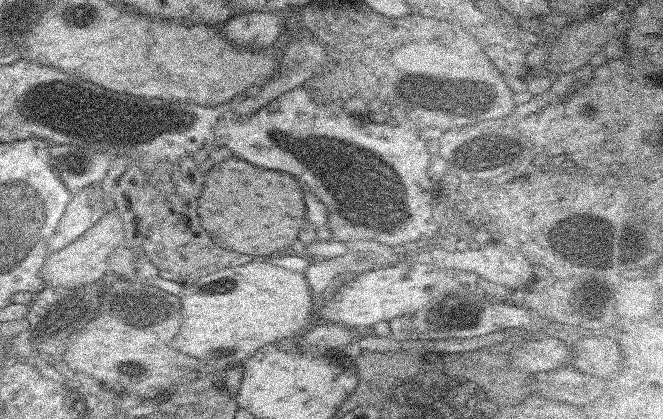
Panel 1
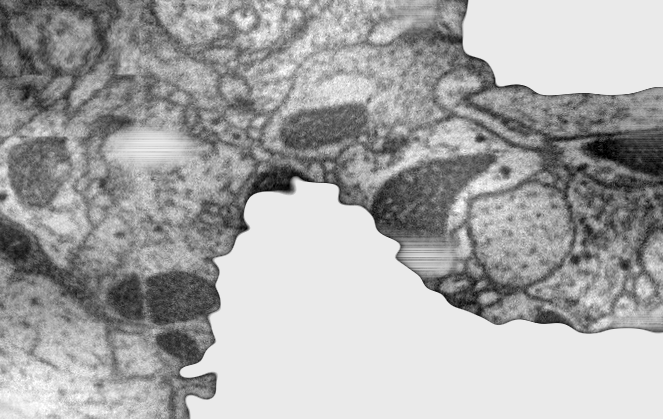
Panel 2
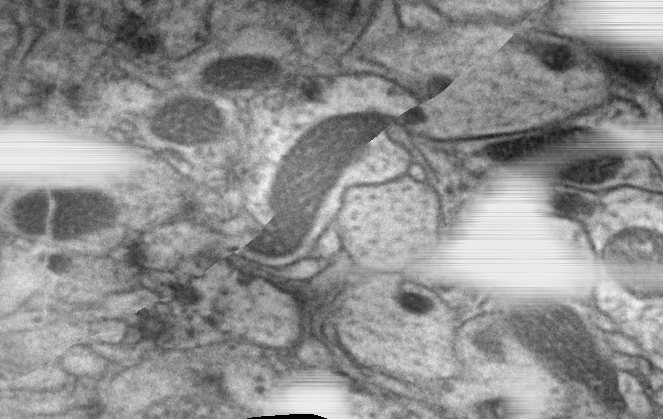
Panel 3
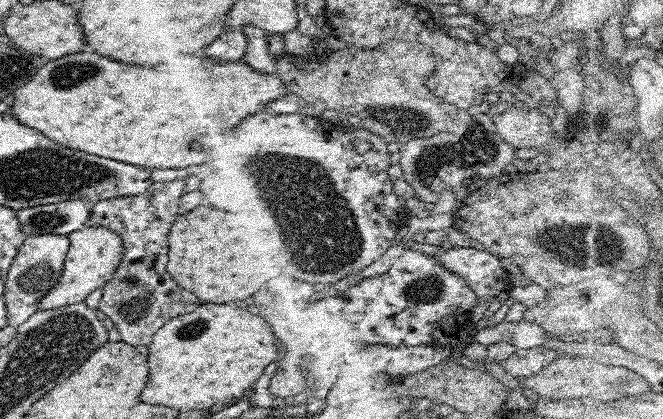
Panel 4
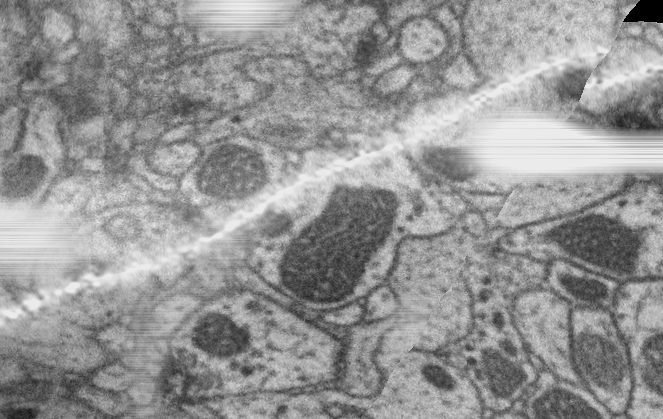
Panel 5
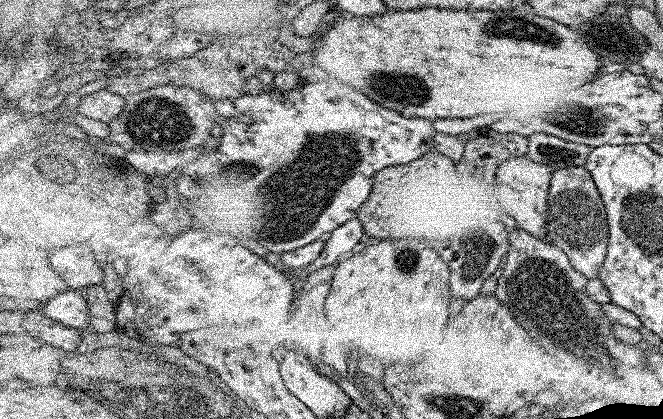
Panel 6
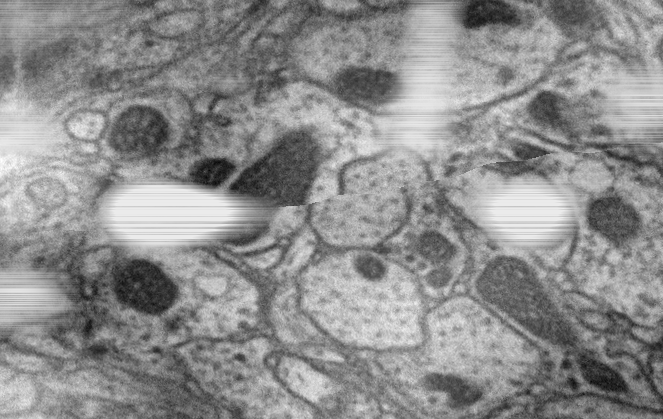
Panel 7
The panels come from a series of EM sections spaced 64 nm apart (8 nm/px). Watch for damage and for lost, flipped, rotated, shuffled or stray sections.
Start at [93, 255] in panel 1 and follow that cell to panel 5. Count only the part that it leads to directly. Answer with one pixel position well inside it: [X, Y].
[543, 321]

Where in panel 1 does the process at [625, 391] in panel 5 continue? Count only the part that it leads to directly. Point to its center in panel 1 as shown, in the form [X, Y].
[82, 211]

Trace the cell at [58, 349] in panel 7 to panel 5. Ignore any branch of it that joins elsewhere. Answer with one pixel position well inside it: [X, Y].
[114, 378]

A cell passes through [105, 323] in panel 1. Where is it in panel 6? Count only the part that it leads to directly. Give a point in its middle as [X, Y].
[476, 378]

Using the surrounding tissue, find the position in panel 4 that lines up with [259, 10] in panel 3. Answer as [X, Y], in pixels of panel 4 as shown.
[380, 55]

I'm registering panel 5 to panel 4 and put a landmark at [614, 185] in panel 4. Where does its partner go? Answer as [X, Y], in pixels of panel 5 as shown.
[73, 215]

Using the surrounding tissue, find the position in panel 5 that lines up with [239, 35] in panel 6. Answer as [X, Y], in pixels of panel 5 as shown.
[310, 87]

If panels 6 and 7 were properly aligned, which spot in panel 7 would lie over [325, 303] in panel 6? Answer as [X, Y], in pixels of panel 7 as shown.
[301, 301]

